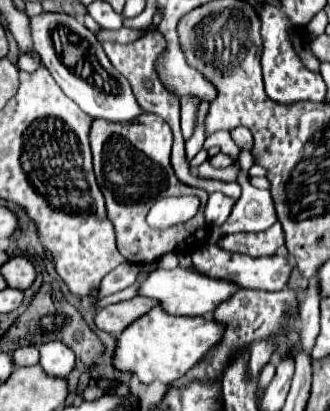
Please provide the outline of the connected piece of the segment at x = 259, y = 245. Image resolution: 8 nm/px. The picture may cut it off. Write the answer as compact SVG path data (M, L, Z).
M274 223L270 229L262 233L234 233L224 237L218 245L228 251L248 253L252 257L274 255L284 244L284 232L281 223Z

